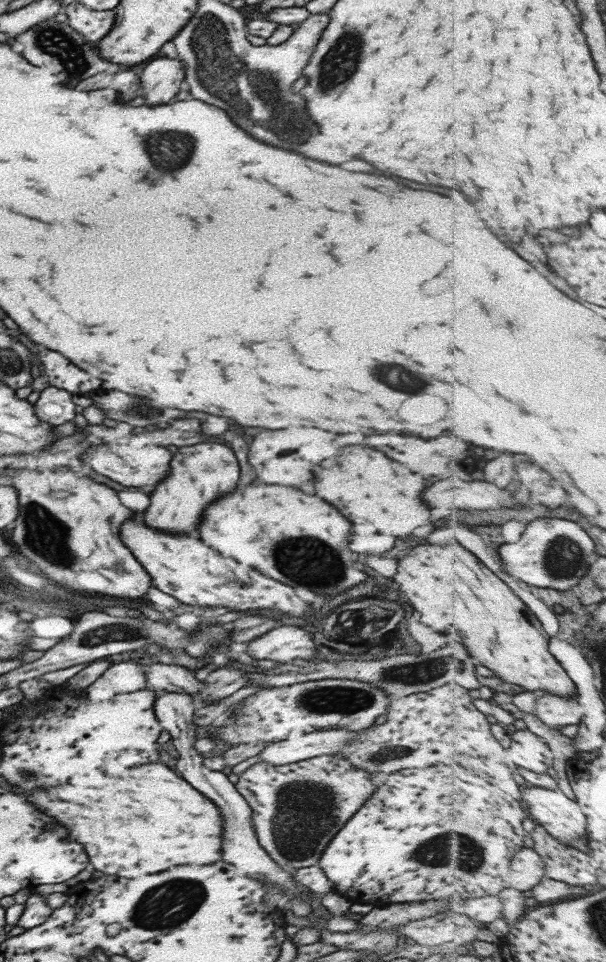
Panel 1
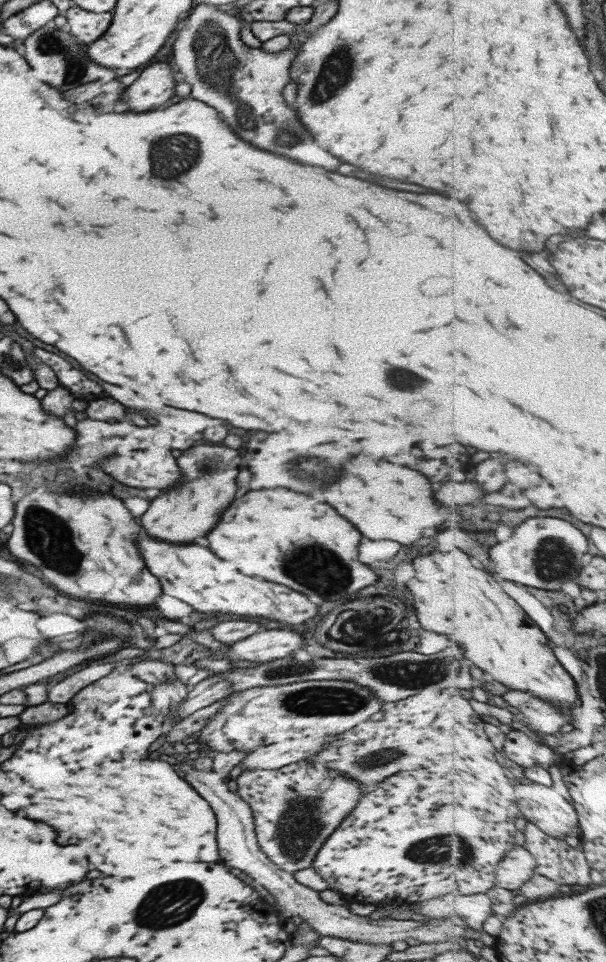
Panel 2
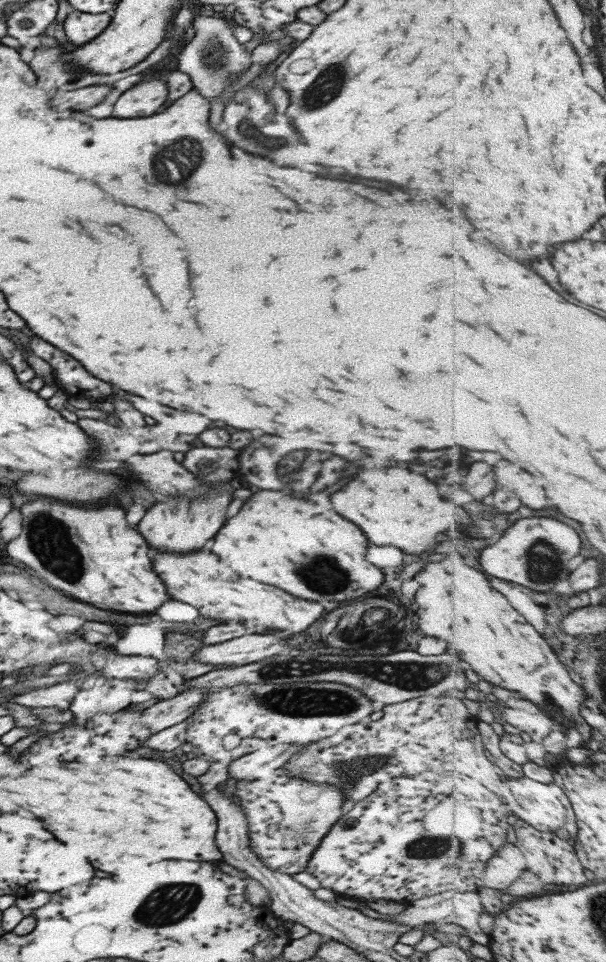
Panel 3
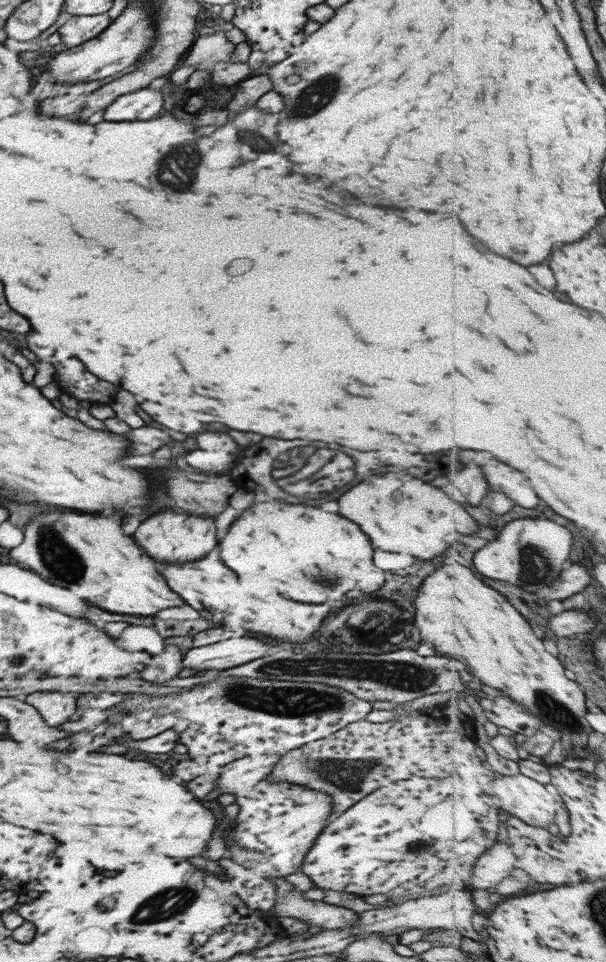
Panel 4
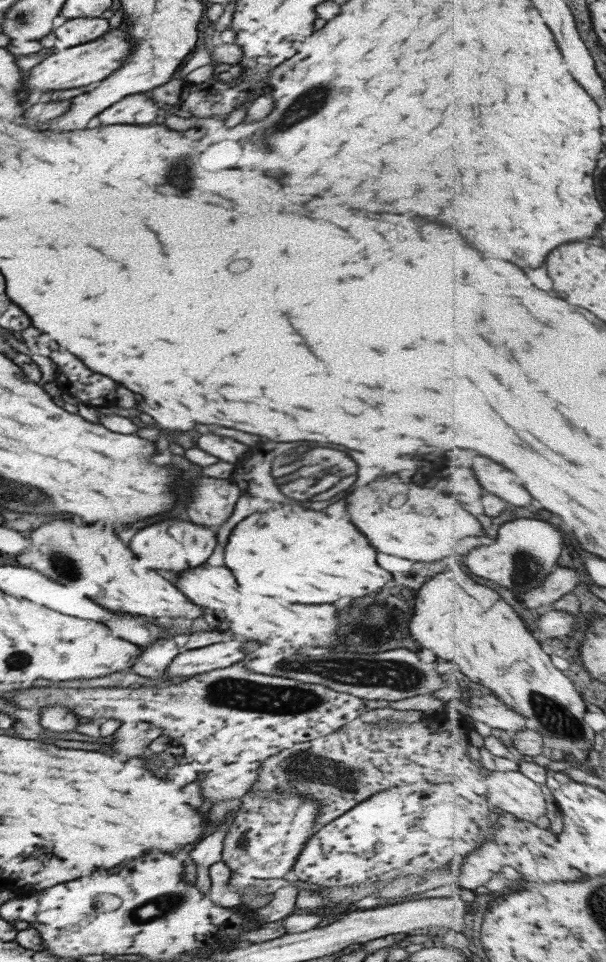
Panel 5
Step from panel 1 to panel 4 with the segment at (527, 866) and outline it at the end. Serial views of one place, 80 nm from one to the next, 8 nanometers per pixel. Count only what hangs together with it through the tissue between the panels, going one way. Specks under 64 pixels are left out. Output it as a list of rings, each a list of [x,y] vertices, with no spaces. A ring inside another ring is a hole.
[[[505,841],[498,842],[477,859],[469,888],[494,890],[505,878],[512,876],[517,869],[517,861],[511,845]]]

